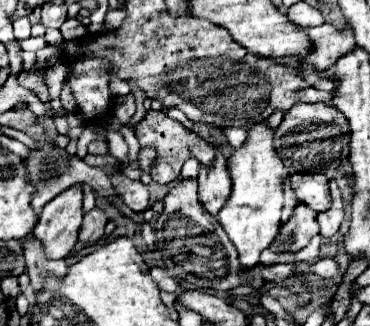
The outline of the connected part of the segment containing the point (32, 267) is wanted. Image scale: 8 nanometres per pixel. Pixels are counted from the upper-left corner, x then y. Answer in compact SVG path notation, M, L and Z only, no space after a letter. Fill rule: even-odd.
M30 240L24 246L24 258L26 258L26 272L32 280L32 288L36 294L40 294L44 290L44 280L48 276L66 276L68 272L68 260L48 260L44 256L44 248L40 244L40 240Z

